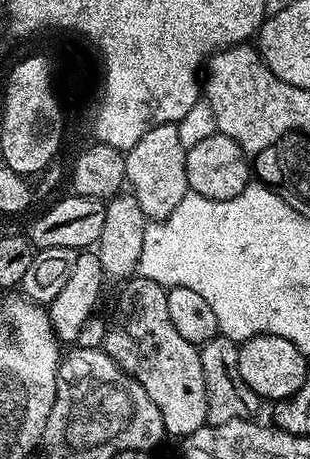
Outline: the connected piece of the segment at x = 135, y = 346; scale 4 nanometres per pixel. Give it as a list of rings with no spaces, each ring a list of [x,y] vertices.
[[[140,275],[128,278],[120,287],[121,294],[117,297],[117,310],[113,318],[107,321],[103,348],[107,356],[125,373],[130,373],[151,395],[151,403],[159,407],[163,415],[165,432],[170,438],[184,439],[199,431],[209,421],[209,400],[207,399],[207,383],[203,379],[203,363],[198,346],[187,343],[179,331],[175,331],[175,323],[171,323],[171,315],[167,311],[166,286],[155,283]]]

